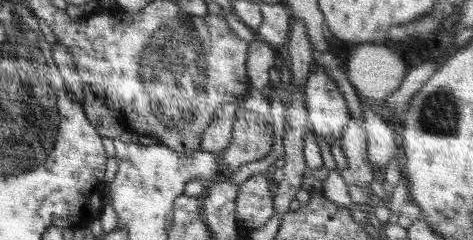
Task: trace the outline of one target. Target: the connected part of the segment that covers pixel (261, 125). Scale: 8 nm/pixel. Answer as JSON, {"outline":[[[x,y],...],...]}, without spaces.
{"outline":[[[240,107],[235,118],[232,141],[219,153],[226,175],[248,162],[262,160],[273,148],[273,130],[263,116]]]}

